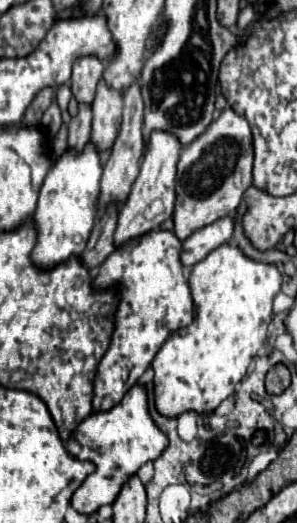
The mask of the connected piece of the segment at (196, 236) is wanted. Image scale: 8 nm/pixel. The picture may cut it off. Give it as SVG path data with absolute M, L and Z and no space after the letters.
M220 217L212 225L206 225L206 227L194 231L184 241L184 247L182 247L182 263L184 263L184 267L196 265L210 251L214 251L222 243L228 243L232 233L234 233L234 219L232 217Z

